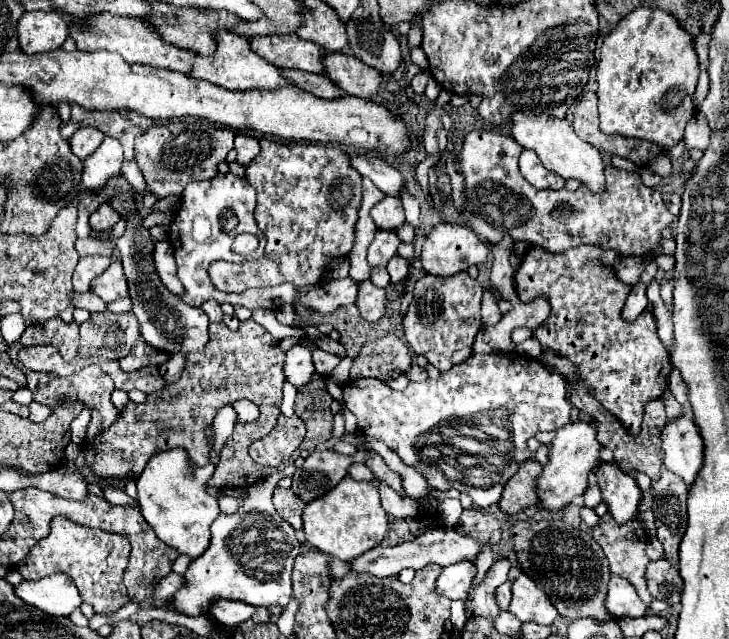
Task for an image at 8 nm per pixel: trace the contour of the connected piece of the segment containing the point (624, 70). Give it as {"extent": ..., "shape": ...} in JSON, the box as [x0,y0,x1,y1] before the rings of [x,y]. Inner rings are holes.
{"extent":[597,9,699,151],"shape":[[[635,9],[619,21],[615,31],[607,35],[601,47],[601,61],[597,65],[597,95],[599,119],[603,133],[617,133],[623,137],[637,137],[657,143],[669,151],[683,139],[685,125],[693,117],[693,93],[699,77],[699,59],[693,49],[693,35],[683,31],[677,19],[661,9]]]}

